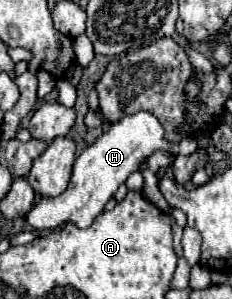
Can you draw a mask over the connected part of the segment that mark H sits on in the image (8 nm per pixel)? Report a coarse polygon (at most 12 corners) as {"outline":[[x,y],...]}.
{"outline":[[150,112],[112,124],[74,162],[68,188],[26,214],[34,230],[88,228],[156,150],[187,156]]}

